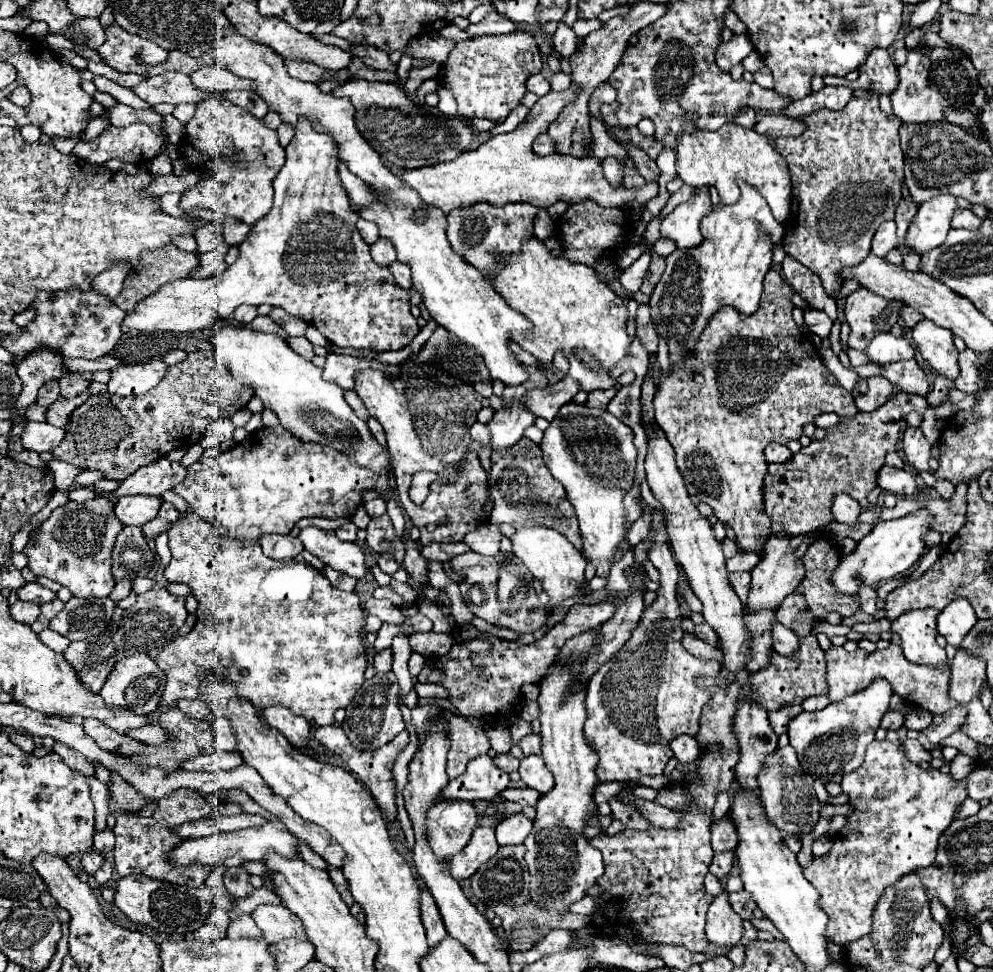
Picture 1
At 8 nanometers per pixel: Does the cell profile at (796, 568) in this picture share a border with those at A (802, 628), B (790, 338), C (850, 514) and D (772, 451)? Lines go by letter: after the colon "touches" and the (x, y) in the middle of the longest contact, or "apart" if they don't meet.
A: touches (783, 600)
B: touches (765, 543)
C: apart
D: apart

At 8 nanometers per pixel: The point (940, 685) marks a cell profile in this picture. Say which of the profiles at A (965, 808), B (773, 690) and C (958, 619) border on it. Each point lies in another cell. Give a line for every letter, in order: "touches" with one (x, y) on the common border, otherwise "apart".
A: apart
B: touches (826, 671)
C: apart

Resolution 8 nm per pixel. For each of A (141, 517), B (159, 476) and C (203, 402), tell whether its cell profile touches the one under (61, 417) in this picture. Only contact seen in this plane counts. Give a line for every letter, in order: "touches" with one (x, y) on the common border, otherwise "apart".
A: apart
B: apart
C: touches (74, 410)

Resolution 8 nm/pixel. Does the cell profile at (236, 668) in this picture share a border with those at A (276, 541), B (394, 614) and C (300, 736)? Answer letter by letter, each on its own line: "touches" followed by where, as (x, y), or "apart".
A: touches (273, 558)
B: touches (363, 608)
C: touches (288, 710)

